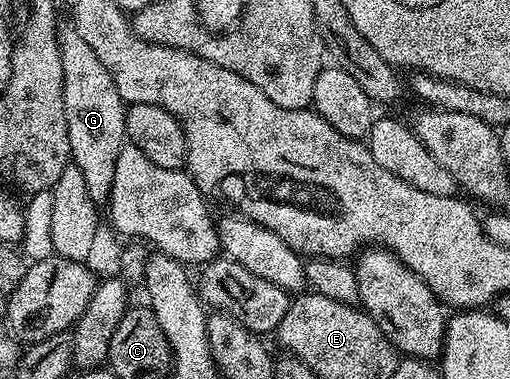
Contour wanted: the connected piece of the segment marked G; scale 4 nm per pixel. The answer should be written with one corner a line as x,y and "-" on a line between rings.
66,25
58,32
58,48
60,61
64,65
64,117
68,121
68,145
70,158
80,169
88,187
89,196
97,205
109,204
112,193
112,181
116,181
116,157
120,157
120,149
127,146
126,108
128,104
120,97
116,89
116,81
112,81
112,73
104,69
104,61
96,57
93,51
80,37
80,33
72,25

